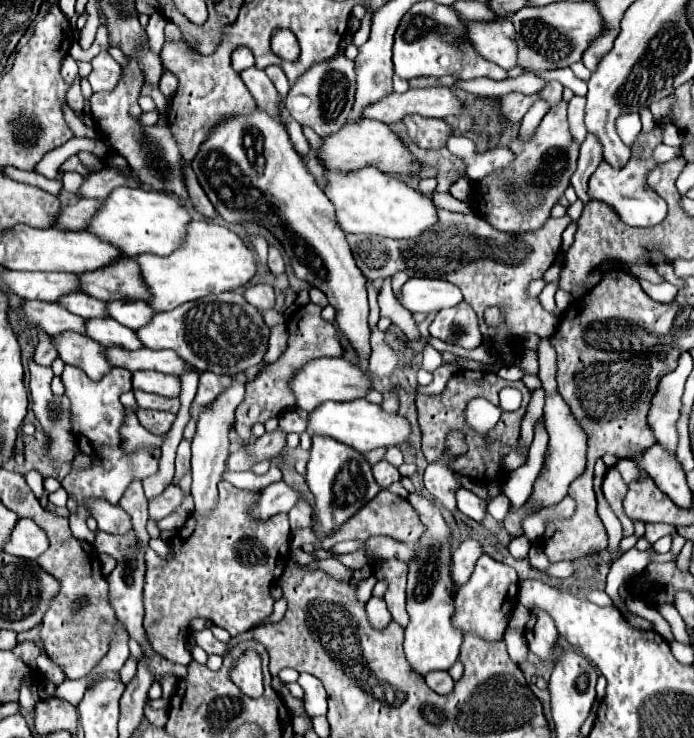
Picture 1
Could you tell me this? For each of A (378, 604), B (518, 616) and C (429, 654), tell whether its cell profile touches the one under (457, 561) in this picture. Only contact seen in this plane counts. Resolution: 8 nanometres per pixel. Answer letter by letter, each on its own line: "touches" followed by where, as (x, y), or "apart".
A: apart
B: apart
C: touches (449, 571)

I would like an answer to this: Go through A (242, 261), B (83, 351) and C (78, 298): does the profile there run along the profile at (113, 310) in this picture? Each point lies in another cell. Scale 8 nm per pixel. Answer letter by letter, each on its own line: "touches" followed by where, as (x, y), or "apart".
A: touches (149, 306)
B: apart
C: touches (105, 309)

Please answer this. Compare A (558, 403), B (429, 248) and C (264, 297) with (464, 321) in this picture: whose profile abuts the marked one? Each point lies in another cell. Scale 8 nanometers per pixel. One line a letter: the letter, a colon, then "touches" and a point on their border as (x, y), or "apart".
A: apart
B: touches (477, 319)
C: apart

